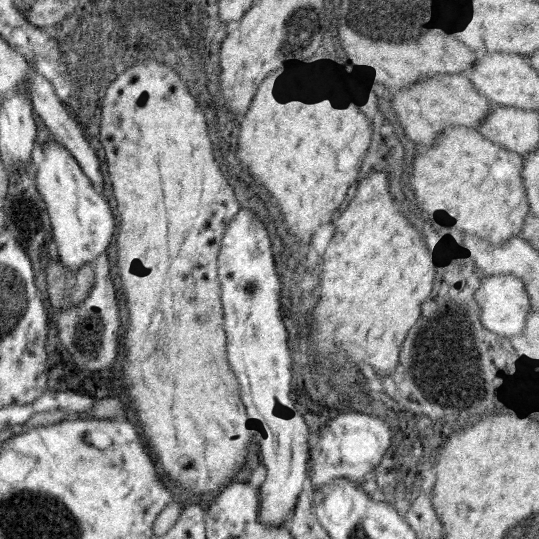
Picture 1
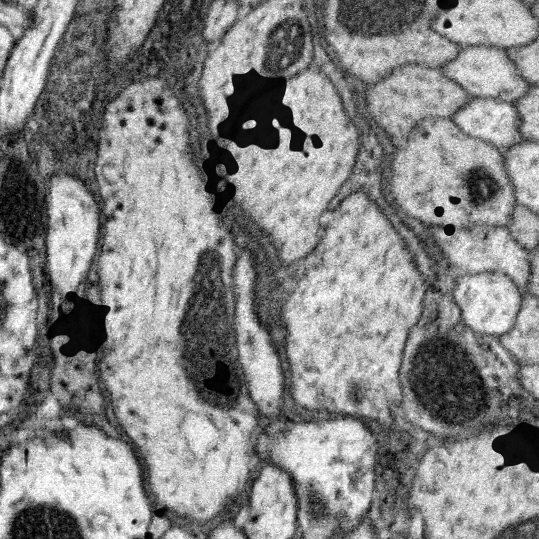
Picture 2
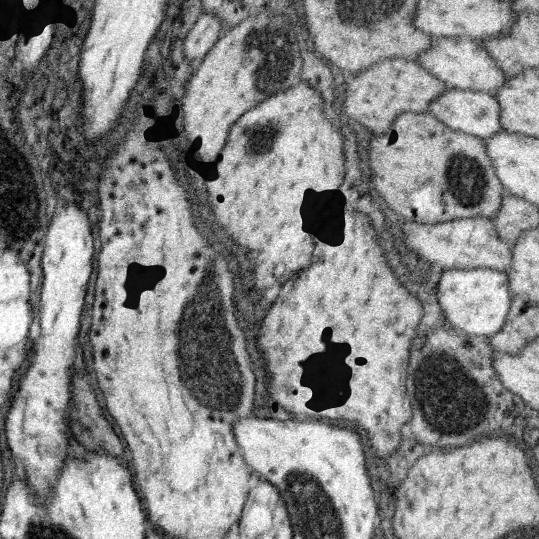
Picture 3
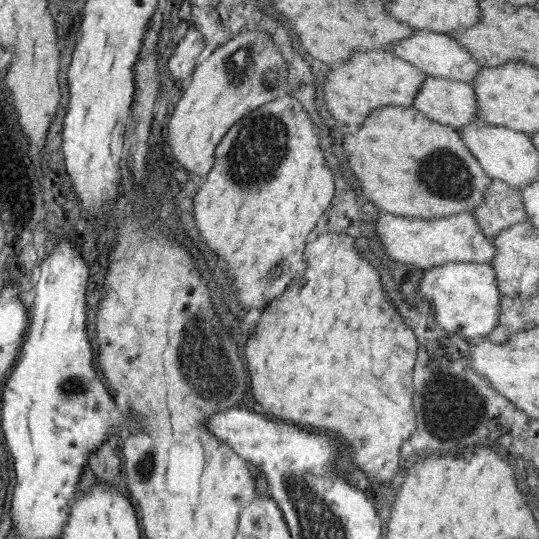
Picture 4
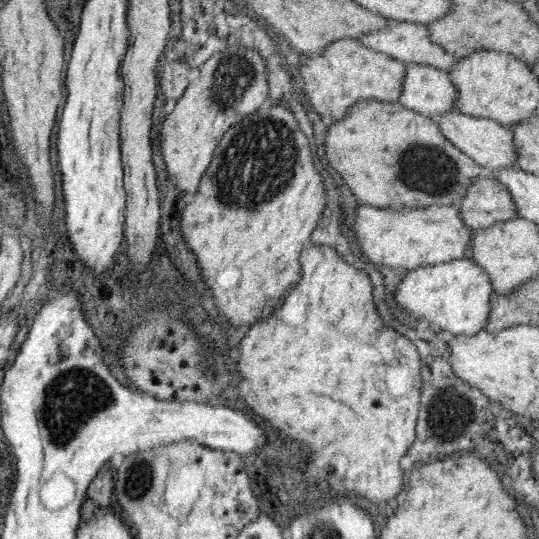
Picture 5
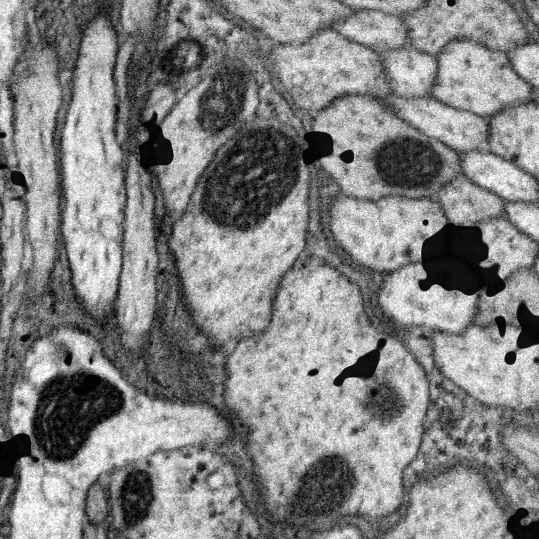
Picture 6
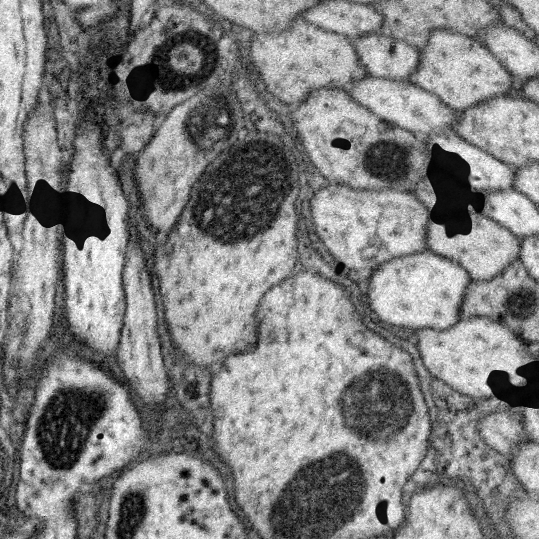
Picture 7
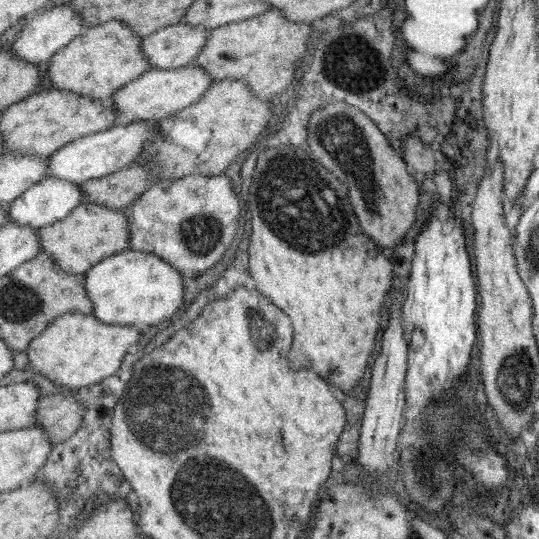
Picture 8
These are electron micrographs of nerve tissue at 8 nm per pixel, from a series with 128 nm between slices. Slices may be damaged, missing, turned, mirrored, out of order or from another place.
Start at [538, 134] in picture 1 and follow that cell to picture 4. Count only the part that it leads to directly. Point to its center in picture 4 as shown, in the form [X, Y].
[454, 103]

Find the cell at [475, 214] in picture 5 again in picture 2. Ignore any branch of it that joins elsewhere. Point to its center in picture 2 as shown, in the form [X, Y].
[528, 228]

